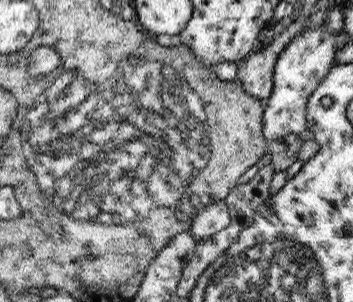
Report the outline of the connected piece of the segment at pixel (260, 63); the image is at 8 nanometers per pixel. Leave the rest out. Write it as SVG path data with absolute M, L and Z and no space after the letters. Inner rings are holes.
M298 17L283 32L277 34L267 47L260 49L258 52L253 52L252 55L246 55L245 59L237 62L237 80L244 85L245 91L248 92L250 96L256 96L261 101L264 101L272 95L274 88L274 70L277 60L281 52L289 46L293 38L308 23L308 19L309 17Z

